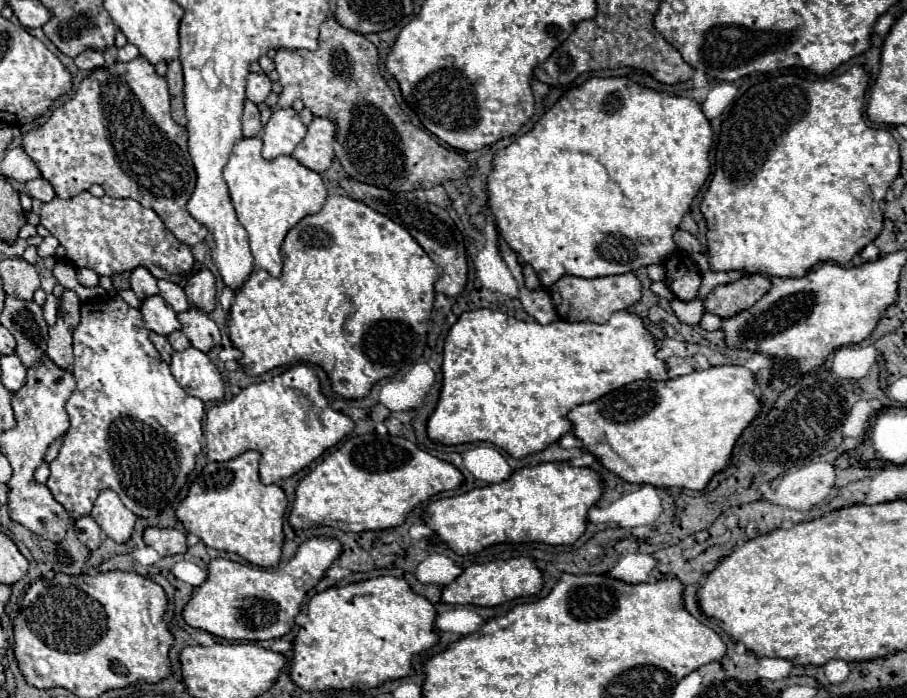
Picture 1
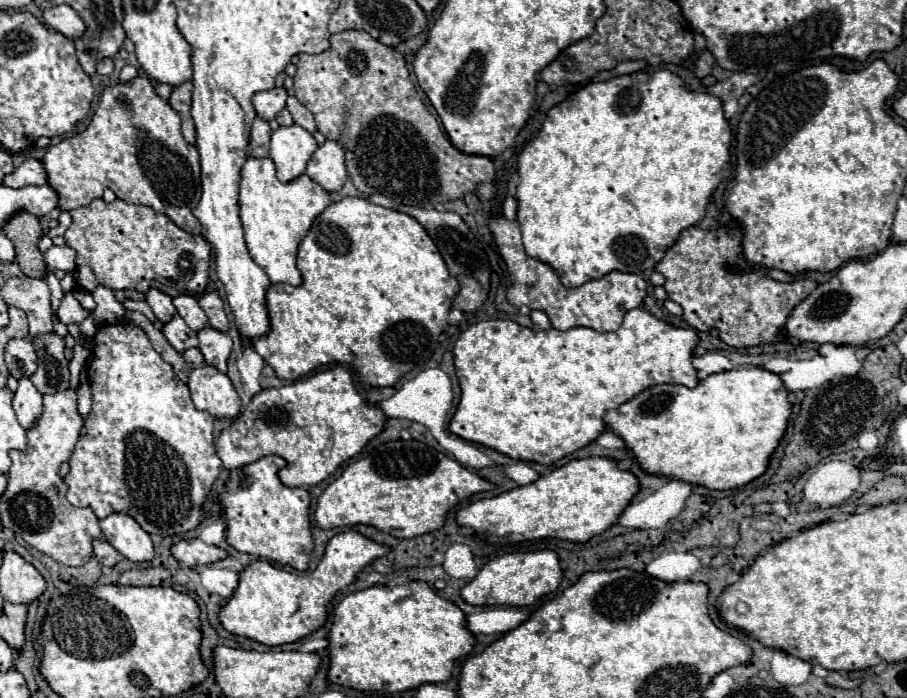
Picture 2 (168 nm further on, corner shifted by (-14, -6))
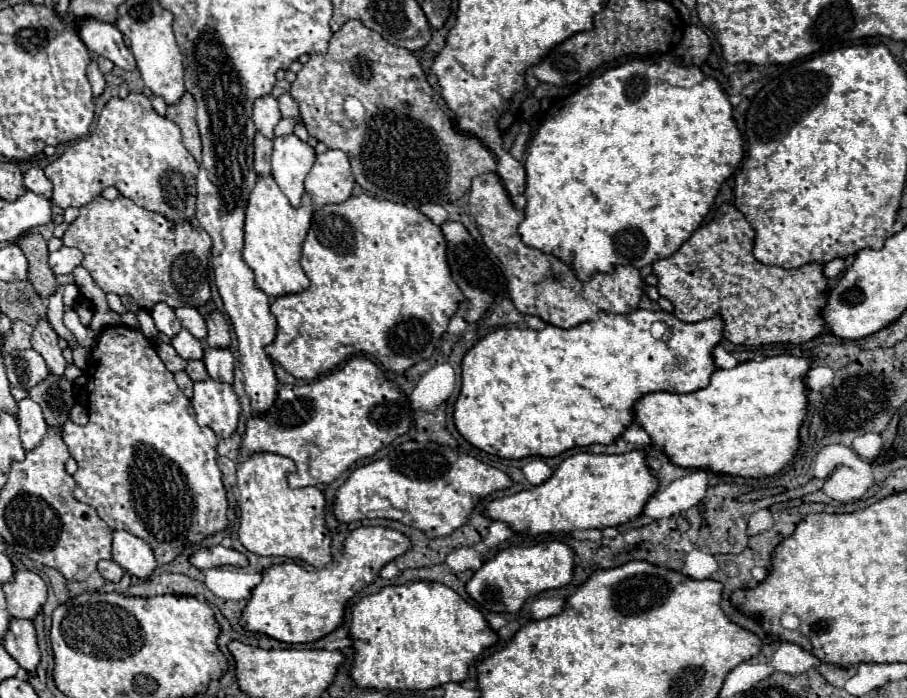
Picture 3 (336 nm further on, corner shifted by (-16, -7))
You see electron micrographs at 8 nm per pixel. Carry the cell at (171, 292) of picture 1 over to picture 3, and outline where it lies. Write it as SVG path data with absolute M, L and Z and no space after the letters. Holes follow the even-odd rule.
M182 306L182 308L178 308L176 310L176 316L178 316L178 320L182 322L182 326L192 336L196 336L198 340L206 338L206 322L204 322L202 314L194 306Z

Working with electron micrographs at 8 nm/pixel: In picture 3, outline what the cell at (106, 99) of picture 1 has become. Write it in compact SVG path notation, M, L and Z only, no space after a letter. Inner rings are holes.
M130 92L126 98L110 98L104 110L96 120L94 132L86 140L72 142L64 148L62 156L50 162L44 168L48 180L52 182L52 198L50 202L60 208L80 208L92 202L96 196L104 192L104 188L114 186L122 196L130 198L134 204L162 214L172 222L192 220L196 212L196 176L198 176L198 162L194 156L184 148L180 126L166 116L160 116L148 96L140 92Z

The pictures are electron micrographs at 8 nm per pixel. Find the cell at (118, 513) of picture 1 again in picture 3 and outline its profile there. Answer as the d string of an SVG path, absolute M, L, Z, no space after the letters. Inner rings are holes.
M114 530L112 534L112 560L138 578L150 576L156 568L156 558L148 542L126 530Z

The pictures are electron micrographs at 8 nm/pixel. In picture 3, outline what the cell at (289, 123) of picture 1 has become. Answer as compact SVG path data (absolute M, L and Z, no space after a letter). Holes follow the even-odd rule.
M288 134L282 138L274 138L274 152L272 152L272 176L280 190L288 196L292 206L300 204L302 192L304 192L304 178L310 172L312 164L316 160L316 152L308 142L302 142L296 134Z

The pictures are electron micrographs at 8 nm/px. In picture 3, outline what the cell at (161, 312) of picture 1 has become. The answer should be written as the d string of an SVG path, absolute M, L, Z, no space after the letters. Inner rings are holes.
M182 328L174 338L172 338L172 346L176 348L176 352L184 358L184 360L192 360L192 358L202 358L202 342L196 340L186 328Z

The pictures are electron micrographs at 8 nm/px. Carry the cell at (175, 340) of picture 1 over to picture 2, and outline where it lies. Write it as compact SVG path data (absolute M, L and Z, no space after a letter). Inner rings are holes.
M188 349L188 351L184 353L184 359L186 359L186 363L190 365L190 369L196 369L196 367L202 367L202 365L204 365L204 357L202 357L200 349Z

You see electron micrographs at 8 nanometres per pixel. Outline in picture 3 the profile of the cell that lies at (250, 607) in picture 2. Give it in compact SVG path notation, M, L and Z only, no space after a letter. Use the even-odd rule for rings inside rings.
M366 526L350 532L348 560L342 560L338 564L328 564L324 568L310 572L294 562L270 566L262 574L262 582L252 590L248 604L240 616L240 626L248 632L260 632L286 644L308 644L320 640L322 636L330 634L334 628L340 626L346 602L358 590L374 582L384 564L402 556L408 548L410 540L402 532L388 530L382 526ZM378 538L380 538L380 548L378 548Z

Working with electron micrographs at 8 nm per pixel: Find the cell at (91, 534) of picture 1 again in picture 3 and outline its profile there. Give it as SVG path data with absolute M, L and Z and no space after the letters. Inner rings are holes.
M100 560L98 562L98 572L110 582L118 582L122 578L122 574L124 574L124 570L114 560Z

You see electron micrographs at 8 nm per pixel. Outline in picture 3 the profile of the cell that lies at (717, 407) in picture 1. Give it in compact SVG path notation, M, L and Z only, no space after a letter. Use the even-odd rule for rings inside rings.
M774 356L762 362L742 362L732 370L716 370L710 384L690 394L650 392L634 404L636 422L650 434L652 444L658 446L672 464L680 468L698 468L716 474L730 474L742 478L768 478L778 474L798 450L798 430L806 416L804 376L810 368L810 358Z

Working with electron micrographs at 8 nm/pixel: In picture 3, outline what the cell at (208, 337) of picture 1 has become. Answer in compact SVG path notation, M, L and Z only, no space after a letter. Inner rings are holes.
M204 346L204 364L210 378L216 378L220 382L234 382L234 356L230 348L212 348Z

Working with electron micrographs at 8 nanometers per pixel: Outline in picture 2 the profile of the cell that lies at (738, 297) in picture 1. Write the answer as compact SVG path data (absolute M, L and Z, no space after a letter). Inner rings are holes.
M738 223L715 230L684 229L680 239L656 265L656 271L666 277L664 289L668 299L684 309L682 319L696 331L718 329L720 339L730 347L774 345L784 341L782 325L786 317L798 301L816 289L816 281L812 279L780 283L768 277L766 267L748 263L742 255L742 229Z

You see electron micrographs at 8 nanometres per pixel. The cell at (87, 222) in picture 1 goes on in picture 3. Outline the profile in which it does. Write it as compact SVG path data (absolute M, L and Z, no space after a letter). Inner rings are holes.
M96 196L80 208L80 216L68 226L62 242L84 254L82 266L104 292L128 294L140 308L152 310L156 302L166 302L170 308L202 306L210 300L208 252L212 240L206 230L200 230L192 222L170 222L124 196L112 202Z

